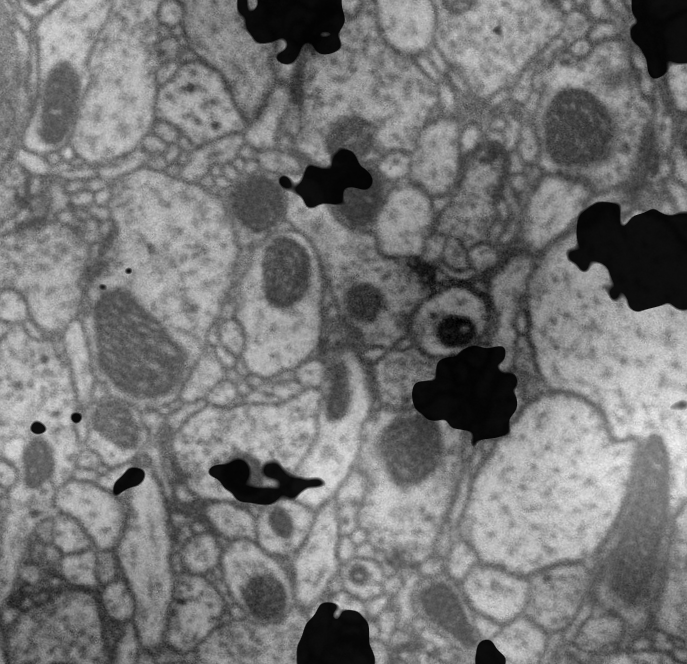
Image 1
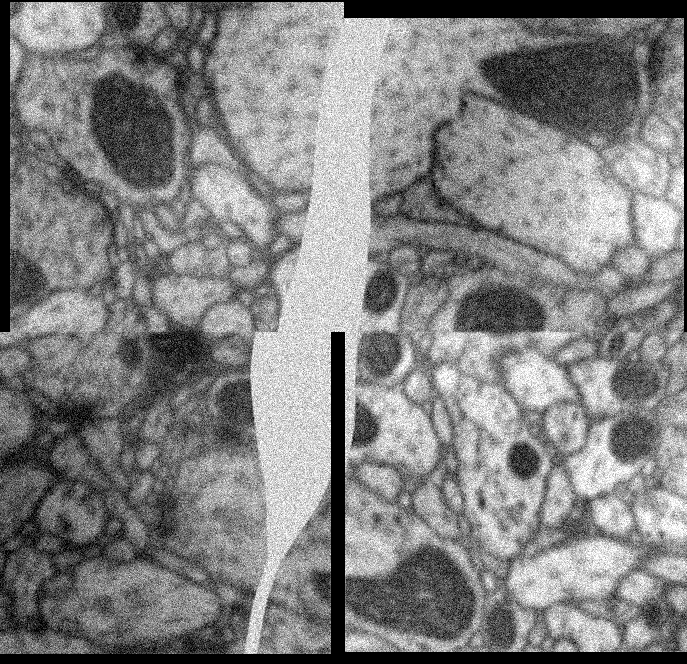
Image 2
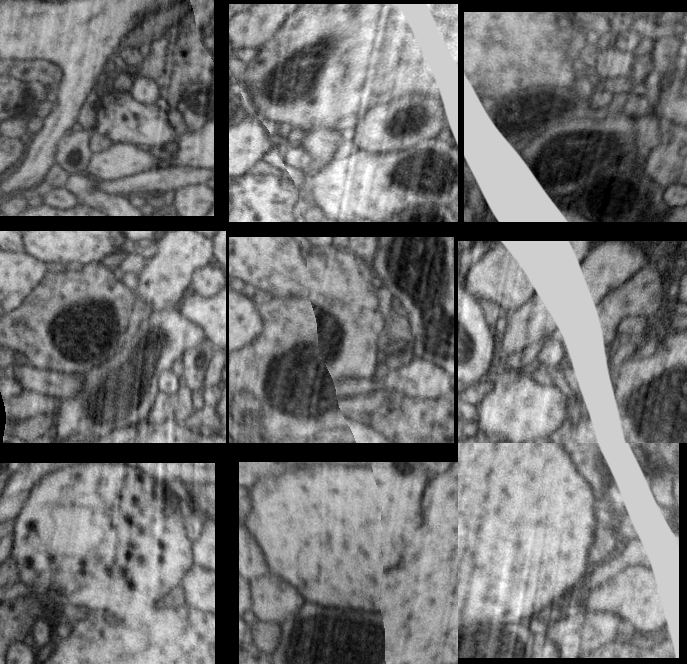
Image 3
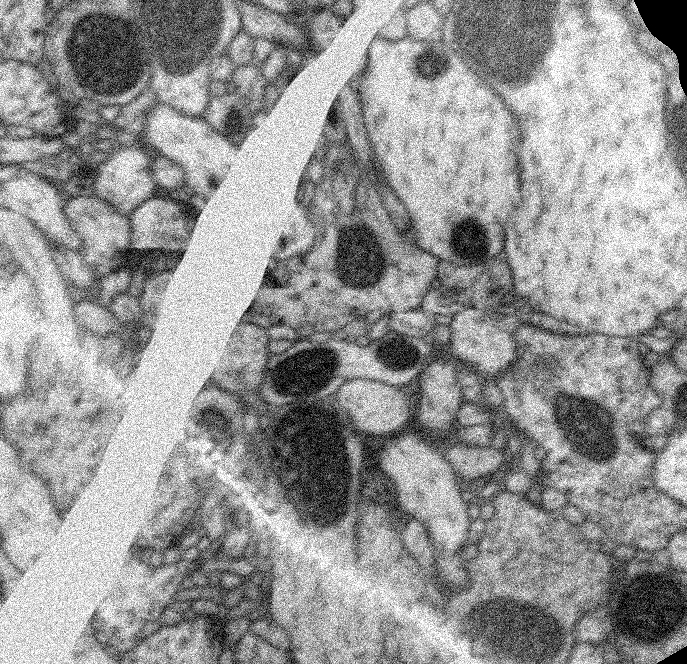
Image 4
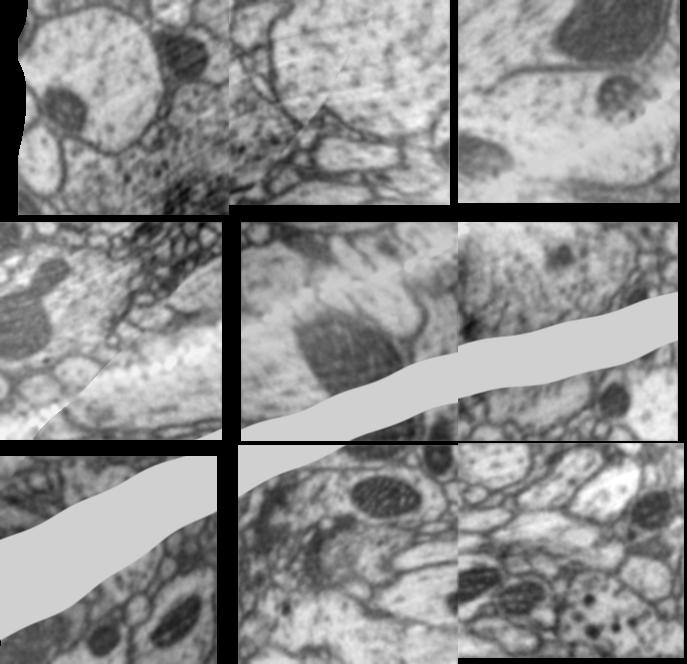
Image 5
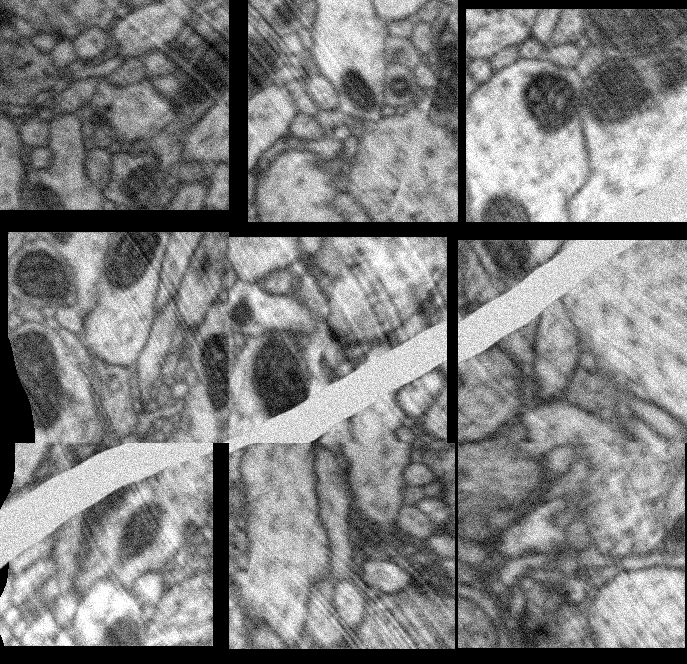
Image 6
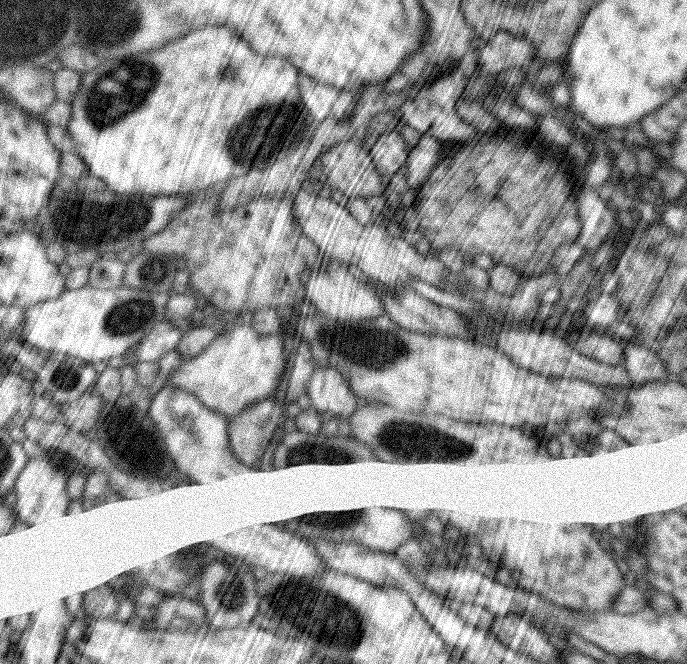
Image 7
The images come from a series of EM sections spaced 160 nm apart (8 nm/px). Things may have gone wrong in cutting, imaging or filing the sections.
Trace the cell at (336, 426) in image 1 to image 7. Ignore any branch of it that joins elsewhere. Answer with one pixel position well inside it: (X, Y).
(96, 325)

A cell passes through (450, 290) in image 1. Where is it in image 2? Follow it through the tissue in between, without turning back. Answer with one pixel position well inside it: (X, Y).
(375, 300)

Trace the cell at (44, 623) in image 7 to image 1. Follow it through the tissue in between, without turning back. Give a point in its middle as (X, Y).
(199, 555)

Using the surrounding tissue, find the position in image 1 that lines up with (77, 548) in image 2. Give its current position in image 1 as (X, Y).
(177, 97)

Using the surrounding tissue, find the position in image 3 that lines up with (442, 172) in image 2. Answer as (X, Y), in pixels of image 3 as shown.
(431, 475)

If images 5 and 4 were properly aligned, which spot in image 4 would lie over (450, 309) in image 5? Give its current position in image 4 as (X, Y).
(336, 351)

